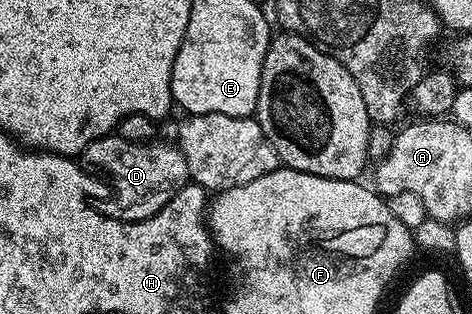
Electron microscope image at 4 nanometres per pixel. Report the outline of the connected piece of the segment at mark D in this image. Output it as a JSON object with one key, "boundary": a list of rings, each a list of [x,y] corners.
{"boundary":[[[117,135],[101,137],[88,143],[81,153],[80,169],[85,176],[87,173],[110,188],[114,197],[108,198],[100,209],[106,216],[119,217],[121,221],[143,221],[156,215],[190,181],[182,150],[174,143],[165,145],[161,139],[125,141]]]}

